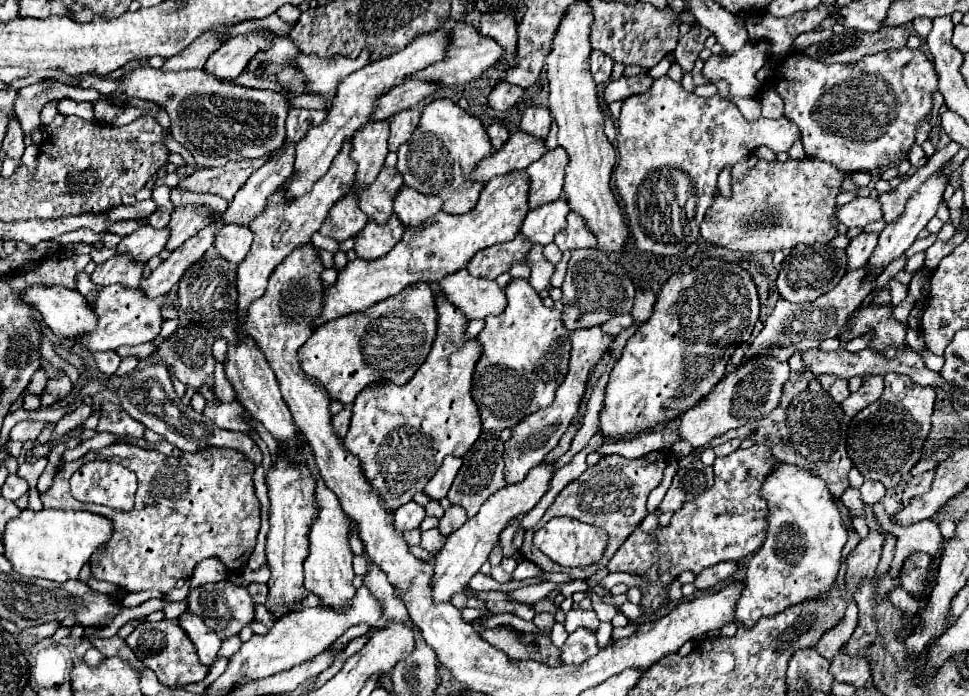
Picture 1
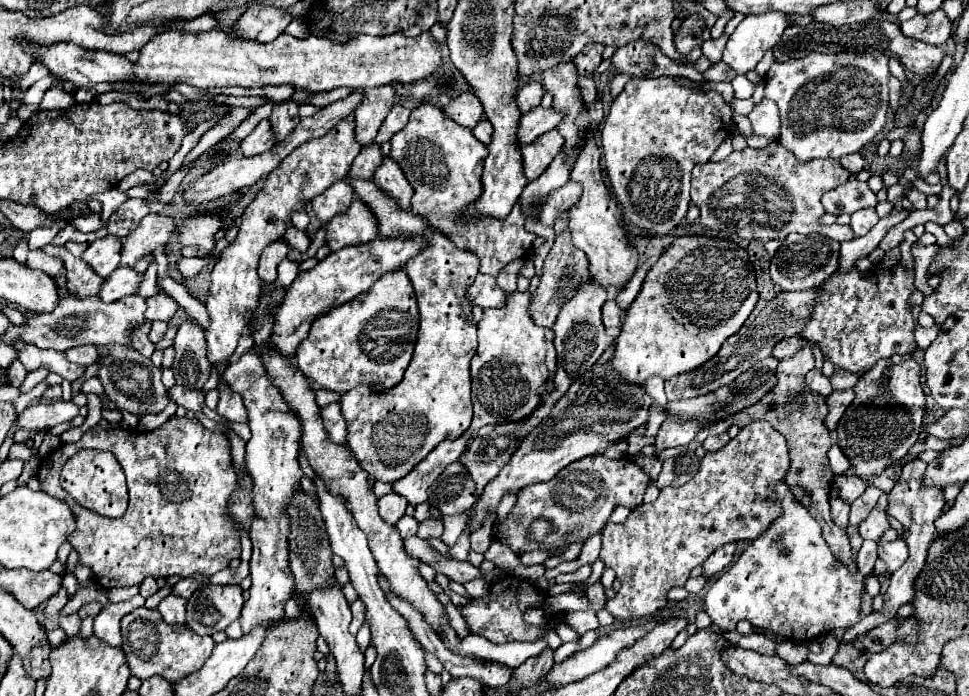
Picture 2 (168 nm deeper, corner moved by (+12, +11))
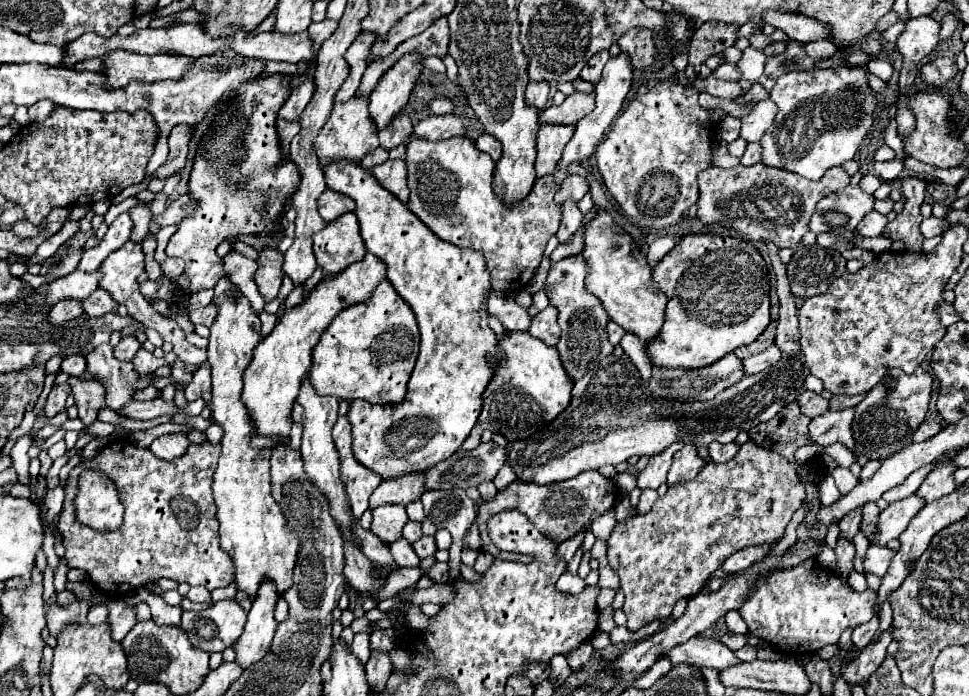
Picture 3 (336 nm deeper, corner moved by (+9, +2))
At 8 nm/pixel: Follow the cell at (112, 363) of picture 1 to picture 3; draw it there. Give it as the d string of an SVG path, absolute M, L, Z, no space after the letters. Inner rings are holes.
M68 356L64 358L62 362L62 370L66 374L74 374L74 376L80 376L86 372L86 358L84 356Z

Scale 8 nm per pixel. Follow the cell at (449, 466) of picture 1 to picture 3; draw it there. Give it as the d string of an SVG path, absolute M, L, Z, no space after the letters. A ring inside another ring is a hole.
M412 472L394 480L384 480L370 498L370 508L376 508L380 504L410 504L420 500L420 496L426 492L422 486L424 472Z

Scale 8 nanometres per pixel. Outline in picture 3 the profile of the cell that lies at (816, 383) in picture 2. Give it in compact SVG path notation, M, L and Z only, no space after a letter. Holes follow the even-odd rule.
M804 390L798 402L800 402L800 410L810 418L816 418L828 410L828 400L824 400L820 394L810 392L810 390Z

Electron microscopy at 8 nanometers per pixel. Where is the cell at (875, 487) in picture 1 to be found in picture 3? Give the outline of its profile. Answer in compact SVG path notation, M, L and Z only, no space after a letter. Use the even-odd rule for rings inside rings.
M860 506L860 510L852 510L852 514L846 514L840 520L840 536L844 534L846 538L854 538L854 534L860 528L860 522L862 522L862 506Z

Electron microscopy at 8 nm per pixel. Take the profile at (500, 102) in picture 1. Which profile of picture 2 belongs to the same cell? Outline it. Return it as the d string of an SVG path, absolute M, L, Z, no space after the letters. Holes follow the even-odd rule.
M467 91L467 93L459 95L457 99L451 99L443 107L443 113L449 119L453 119L455 123L459 123L467 129L473 129L473 125L477 125L477 121L481 119L483 109L481 109L481 103L477 101L477 97L471 91Z

